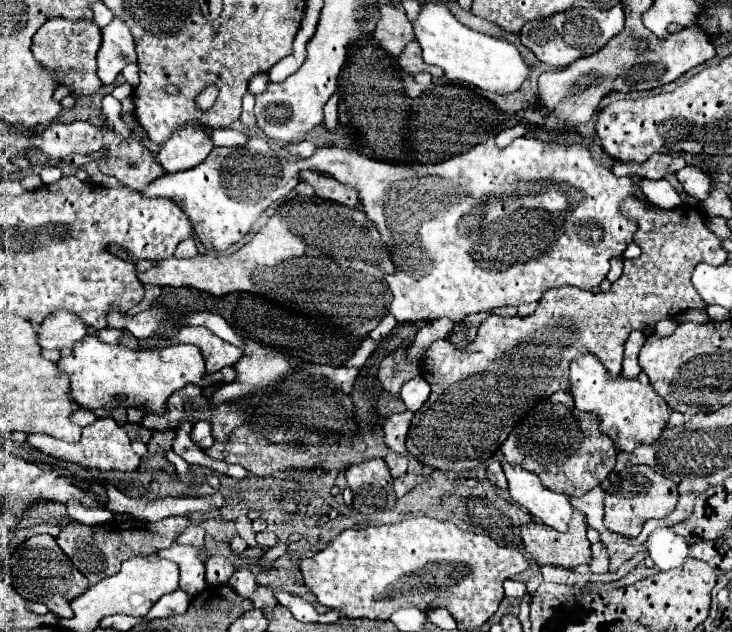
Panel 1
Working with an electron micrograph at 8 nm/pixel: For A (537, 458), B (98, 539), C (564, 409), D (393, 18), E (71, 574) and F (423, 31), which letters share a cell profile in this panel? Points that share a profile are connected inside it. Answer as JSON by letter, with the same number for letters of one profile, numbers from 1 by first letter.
{"A":1,"B":2,"C":1,"D":3,"E":4,"F":5}

